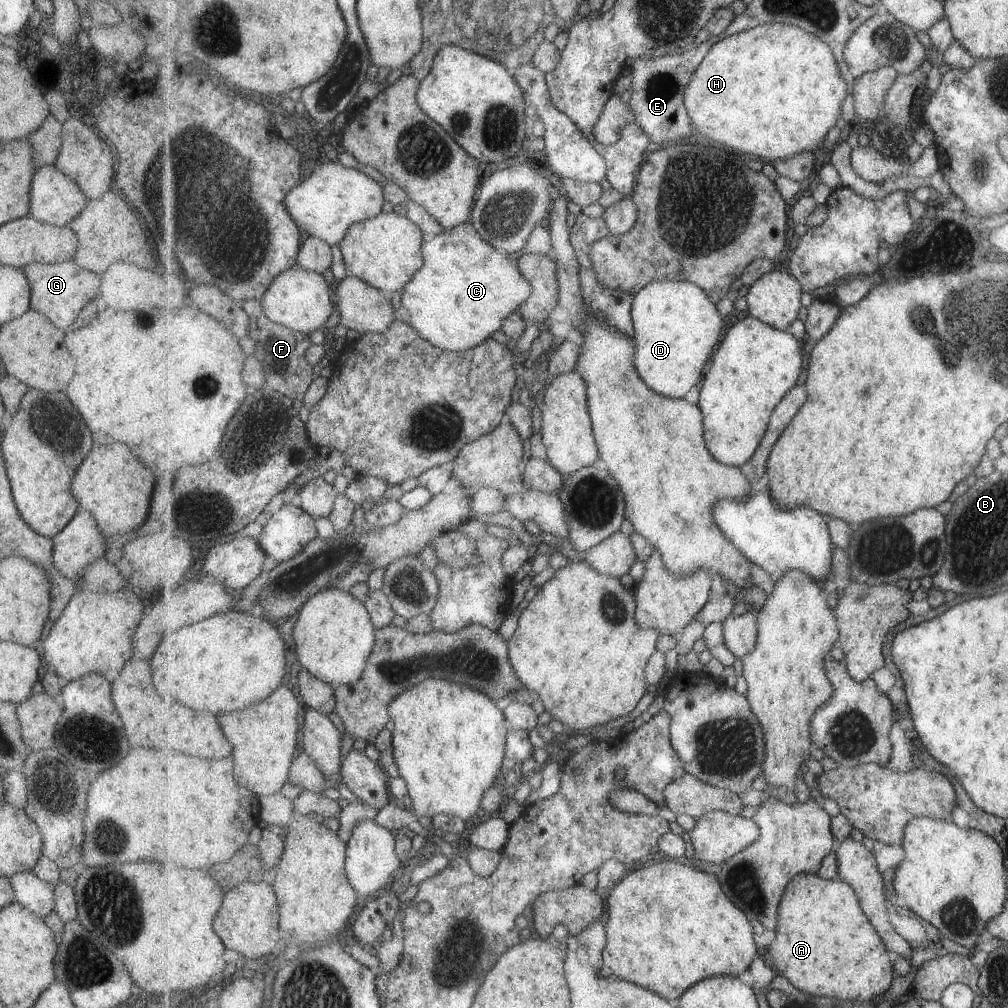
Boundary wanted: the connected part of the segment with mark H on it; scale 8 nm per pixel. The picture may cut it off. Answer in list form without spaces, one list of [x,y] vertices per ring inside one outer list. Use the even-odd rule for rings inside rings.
[[[789,23],[762,24],[748,31],[723,37],[714,44],[695,71],[686,90],[686,107],[695,132],[721,142],[723,146],[753,152],[764,162],[774,163],[787,157],[819,148],[827,132],[837,126],[849,84],[830,44],[798,26]]]

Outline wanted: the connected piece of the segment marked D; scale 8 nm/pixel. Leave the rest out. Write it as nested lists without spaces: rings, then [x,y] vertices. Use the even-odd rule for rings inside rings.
[[[653,281],[634,295],[632,317],[636,328],[634,356],[639,376],[666,397],[683,399],[702,382],[717,344],[721,342],[725,320],[714,301],[691,281]]]

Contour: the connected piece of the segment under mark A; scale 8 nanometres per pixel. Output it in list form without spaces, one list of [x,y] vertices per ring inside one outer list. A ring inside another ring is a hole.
[[[799,873],[795,876],[783,895],[775,938],[767,951],[773,962],[772,966],[779,974],[810,996],[826,996],[832,1000],[862,1003],[879,1000],[891,988],[897,976],[894,955],[864,912],[858,892],[842,878],[824,879],[813,873]]]

